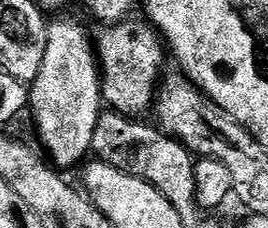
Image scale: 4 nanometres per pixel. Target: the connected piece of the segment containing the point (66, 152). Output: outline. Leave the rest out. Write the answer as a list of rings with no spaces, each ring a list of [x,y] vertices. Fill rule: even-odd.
[[[75,18],[52,21],[47,28],[45,60],[29,90],[29,114],[35,117],[46,157],[59,168],[82,163],[92,153],[93,132],[97,132],[97,120],[104,110],[103,80],[93,34]]]

